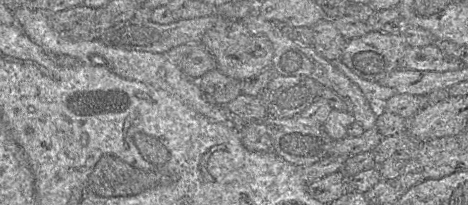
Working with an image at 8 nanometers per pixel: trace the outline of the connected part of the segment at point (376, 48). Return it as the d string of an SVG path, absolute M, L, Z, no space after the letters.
M369 31L361 37L347 40L341 60L359 77L379 82L389 73L399 67L400 60L407 48L402 34L387 34L379 31Z

